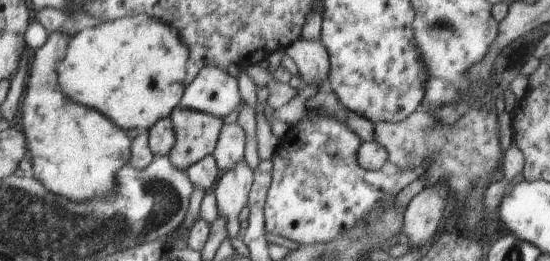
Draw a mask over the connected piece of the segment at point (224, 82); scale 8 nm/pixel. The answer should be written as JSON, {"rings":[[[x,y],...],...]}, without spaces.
{"rings":[[[206,66],[197,73],[194,81],[186,86],[185,95],[178,107],[224,118],[242,105],[237,78],[225,69]]]}

